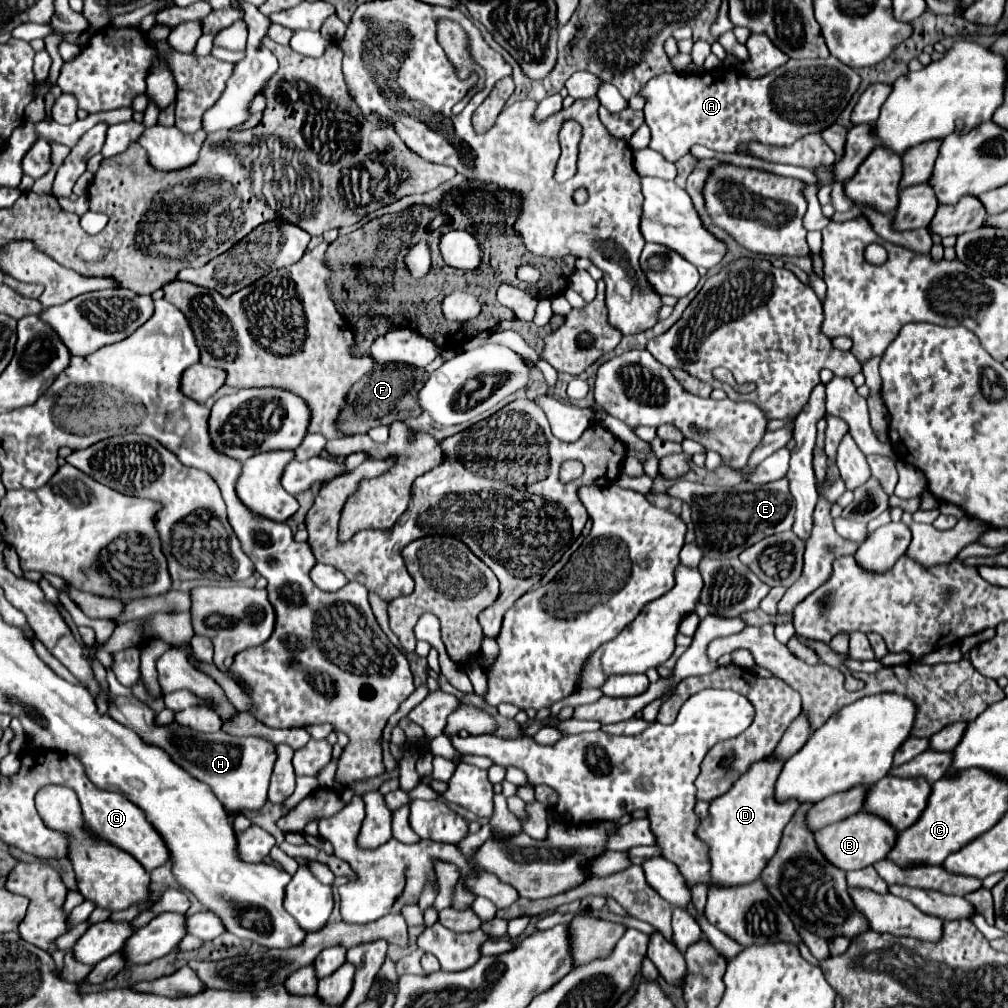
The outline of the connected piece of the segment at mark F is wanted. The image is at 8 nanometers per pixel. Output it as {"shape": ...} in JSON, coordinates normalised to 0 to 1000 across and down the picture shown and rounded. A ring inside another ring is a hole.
{"shape":[[[375,361],[349,383],[347,397],[339,407],[339,429],[345,431],[363,431],[371,423],[387,423],[393,417],[413,415],[419,411],[415,401],[415,389],[425,377],[425,369],[421,365],[405,363],[405,361]]]}

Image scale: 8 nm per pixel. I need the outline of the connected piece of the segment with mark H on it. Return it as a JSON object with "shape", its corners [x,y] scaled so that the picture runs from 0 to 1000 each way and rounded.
{"shape":[[[115,690],[107,698],[109,710],[133,724],[143,736],[153,738],[169,748],[169,752],[183,762],[188,770],[204,776],[214,792],[230,806],[240,804],[256,804],[264,796],[268,768],[274,756],[274,740],[264,732],[254,730],[228,730],[222,726],[212,728],[194,728],[194,724],[187,724],[177,716],[167,720],[157,720],[153,716],[153,706],[129,690]]]}

